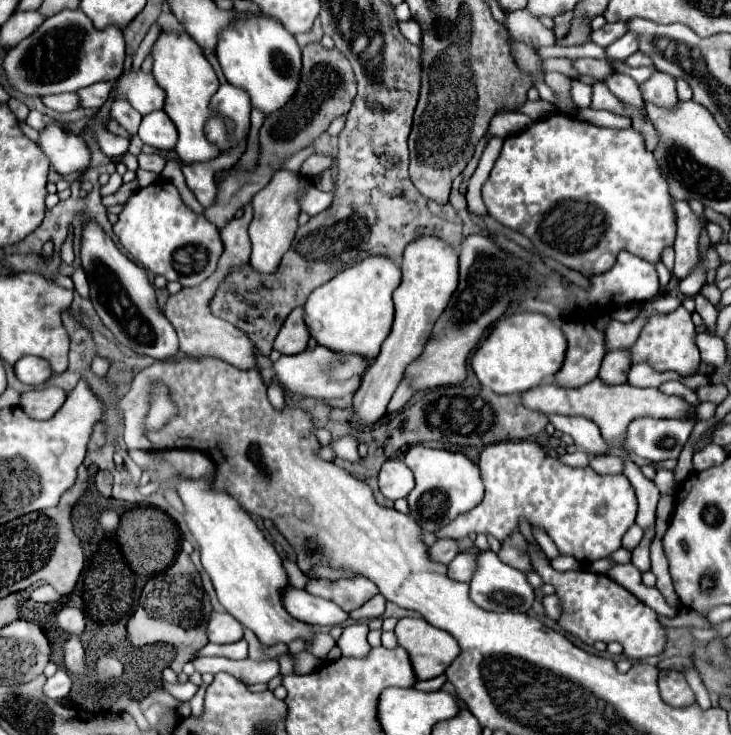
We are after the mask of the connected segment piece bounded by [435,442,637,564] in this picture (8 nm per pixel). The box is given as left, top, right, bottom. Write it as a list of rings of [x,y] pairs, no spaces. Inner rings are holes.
[[[499,442],[483,448],[479,458],[481,480],[485,484],[485,496],[479,506],[469,510],[467,514],[457,516],[457,520],[435,532],[437,538],[461,538],[467,534],[491,534],[497,540],[503,540],[517,528],[517,520],[527,518],[531,526],[543,526],[545,532],[553,538],[561,554],[573,556],[581,564],[591,564],[599,558],[607,558],[611,552],[621,548],[621,538],[635,522],[637,516],[637,496],[633,486],[623,474],[597,474],[589,466],[573,468],[561,464],[559,460],[547,456],[533,442]]]

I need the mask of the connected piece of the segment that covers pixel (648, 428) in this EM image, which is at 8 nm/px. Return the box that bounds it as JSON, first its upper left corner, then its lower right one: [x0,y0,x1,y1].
[625,418,693,462]

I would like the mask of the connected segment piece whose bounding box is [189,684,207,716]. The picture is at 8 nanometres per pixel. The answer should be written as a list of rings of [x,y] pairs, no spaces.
[[[201,684],[201,686],[199,686],[199,690],[197,690],[197,693],[189,701],[191,706],[191,715],[193,716],[200,716],[203,712],[205,688],[207,688],[207,686],[205,686],[205,684]]]

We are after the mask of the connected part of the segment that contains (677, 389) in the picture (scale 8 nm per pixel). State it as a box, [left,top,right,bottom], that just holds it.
[659,380,699,406]

